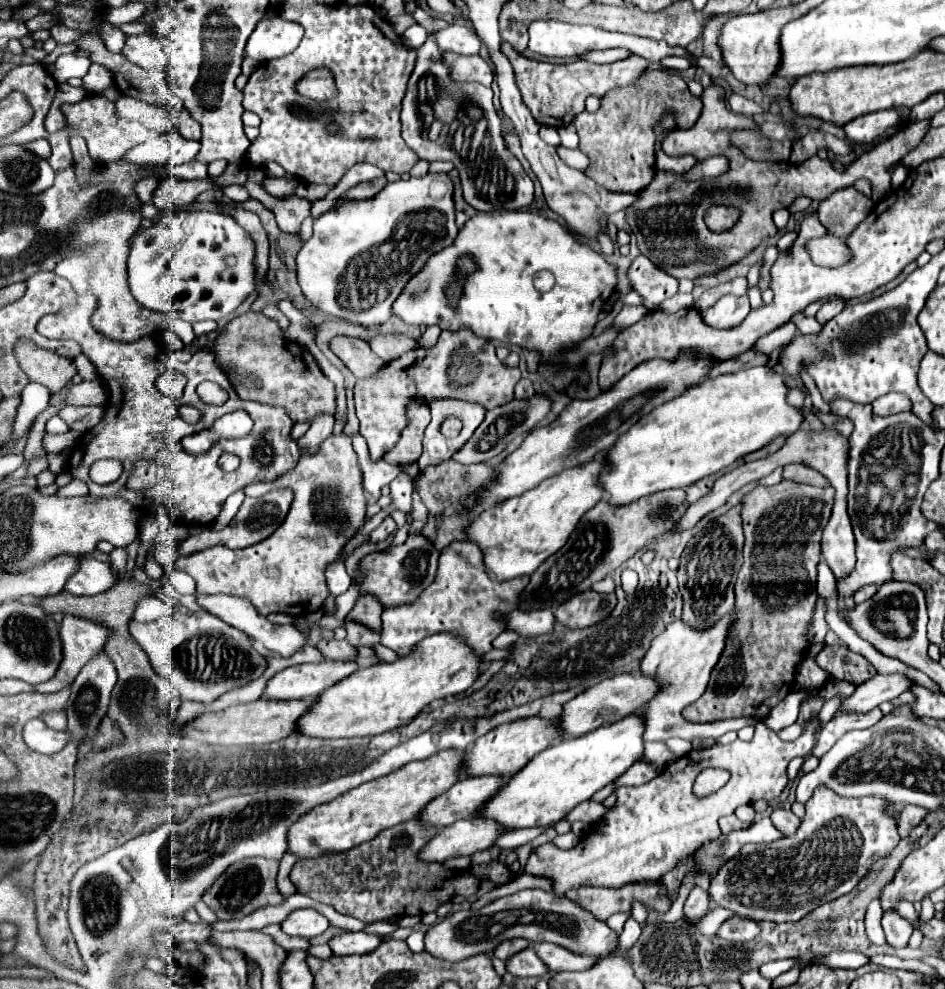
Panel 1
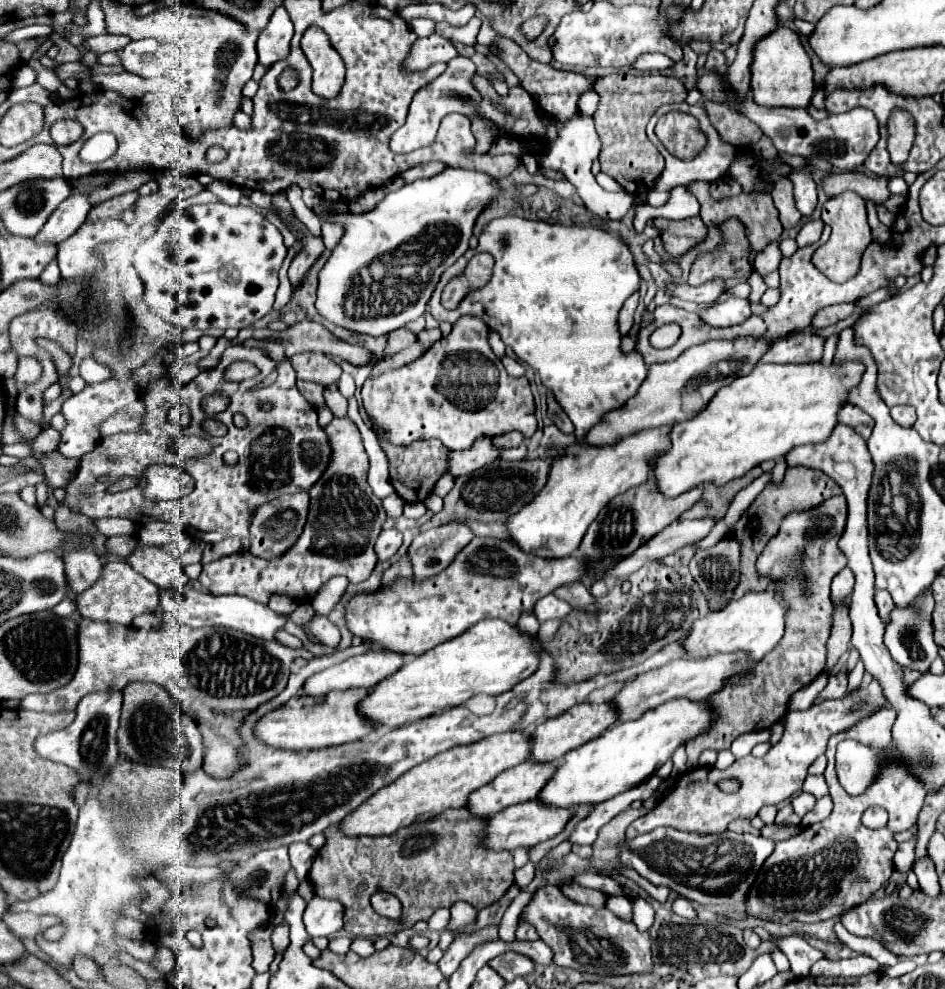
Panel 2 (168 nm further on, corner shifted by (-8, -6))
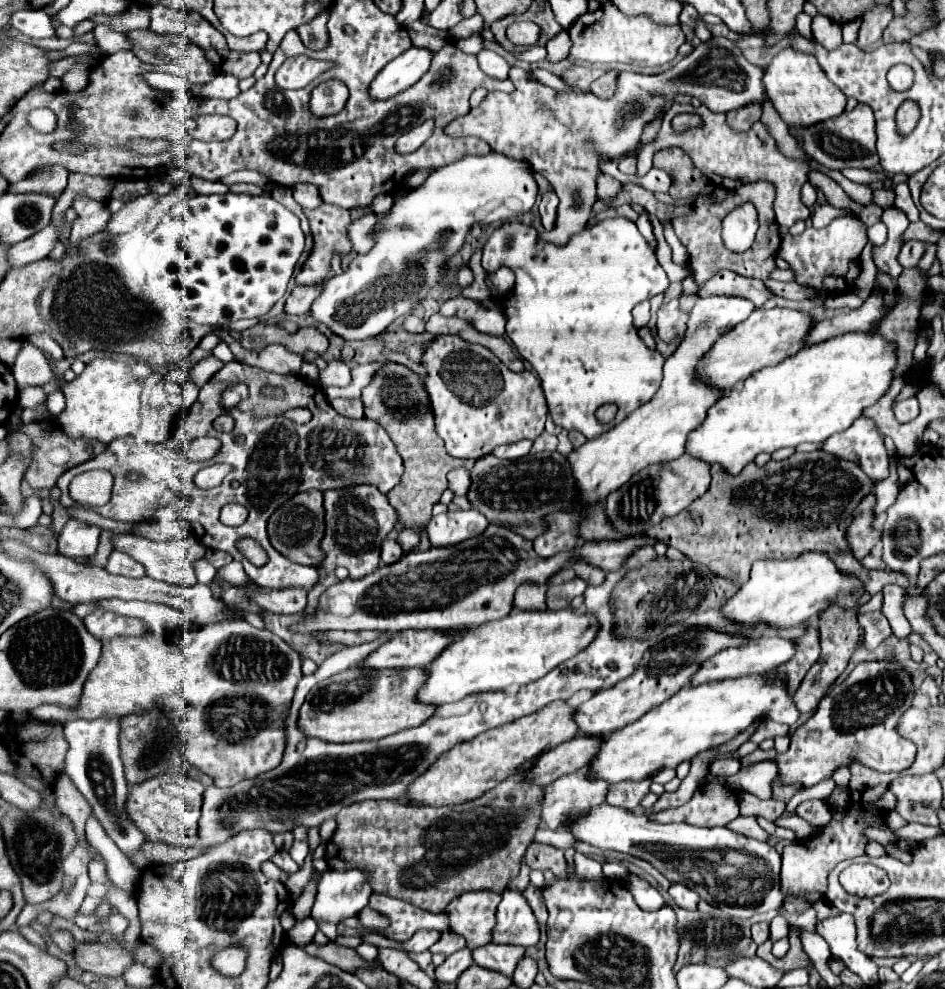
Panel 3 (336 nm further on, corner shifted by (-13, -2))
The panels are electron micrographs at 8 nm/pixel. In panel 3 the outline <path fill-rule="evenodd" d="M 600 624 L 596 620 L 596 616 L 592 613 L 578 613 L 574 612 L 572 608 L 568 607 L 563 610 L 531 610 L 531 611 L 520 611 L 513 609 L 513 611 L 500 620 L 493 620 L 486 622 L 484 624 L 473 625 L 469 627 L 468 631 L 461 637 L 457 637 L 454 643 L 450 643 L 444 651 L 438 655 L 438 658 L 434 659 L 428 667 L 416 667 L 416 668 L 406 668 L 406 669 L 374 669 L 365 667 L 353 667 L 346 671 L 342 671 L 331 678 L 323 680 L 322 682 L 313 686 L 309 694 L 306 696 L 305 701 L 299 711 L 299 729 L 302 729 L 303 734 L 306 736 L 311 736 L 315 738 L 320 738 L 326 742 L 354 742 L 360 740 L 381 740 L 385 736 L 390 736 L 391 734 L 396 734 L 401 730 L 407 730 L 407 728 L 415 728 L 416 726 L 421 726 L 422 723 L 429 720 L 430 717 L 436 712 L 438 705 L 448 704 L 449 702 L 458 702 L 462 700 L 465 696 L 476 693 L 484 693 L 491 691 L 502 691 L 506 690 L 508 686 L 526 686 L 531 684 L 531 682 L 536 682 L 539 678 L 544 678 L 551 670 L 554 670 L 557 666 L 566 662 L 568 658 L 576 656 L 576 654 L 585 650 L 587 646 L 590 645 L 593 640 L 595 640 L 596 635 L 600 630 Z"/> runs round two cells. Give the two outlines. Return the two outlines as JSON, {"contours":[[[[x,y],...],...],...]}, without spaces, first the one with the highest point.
{"contours":[[[[568,607],[563,610],[513,611],[500,620],[473,625],[454,643],[450,643],[427,667],[427,682],[419,689],[417,700],[424,705],[443,705],[458,702],[465,696],[476,693],[506,690],[508,686],[526,686],[544,678],[551,670],[566,662],[568,658],[585,650],[600,630],[600,624],[592,613],[574,612]]],[[[353,667],[313,686],[299,711],[299,729],[303,734],[326,742],[381,740],[407,728],[421,726],[436,712],[438,705],[424,705],[417,700],[419,689],[427,682],[427,667],[406,669],[374,669]]]]}

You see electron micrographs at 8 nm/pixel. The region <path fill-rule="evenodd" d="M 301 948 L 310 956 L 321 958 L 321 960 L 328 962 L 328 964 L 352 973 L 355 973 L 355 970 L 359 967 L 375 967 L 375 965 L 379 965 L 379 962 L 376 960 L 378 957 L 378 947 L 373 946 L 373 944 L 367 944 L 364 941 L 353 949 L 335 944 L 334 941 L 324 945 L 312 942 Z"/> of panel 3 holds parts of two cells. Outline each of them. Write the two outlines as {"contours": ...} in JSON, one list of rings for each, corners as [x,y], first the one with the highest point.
{"contours":[[[[330,941],[328,944],[324,945],[312,942],[301,948],[310,954],[310,956],[321,958],[321,960],[328,962],[328,964],[332,964],[342,970],[350,971],[352,973],[355,973],[355,970],[359,967],[375,967],[375,965],[379,965],[377,960],[365,962],[356,954],[355,950],[335,944],[334,941]]],[[[364,941],[356,946],[356,948],[353,948],[353,950],[355,950],[356,954],[365,962],[372,962],[378,957],[378,947],[373,946],[373,944],[367,944]]]]}

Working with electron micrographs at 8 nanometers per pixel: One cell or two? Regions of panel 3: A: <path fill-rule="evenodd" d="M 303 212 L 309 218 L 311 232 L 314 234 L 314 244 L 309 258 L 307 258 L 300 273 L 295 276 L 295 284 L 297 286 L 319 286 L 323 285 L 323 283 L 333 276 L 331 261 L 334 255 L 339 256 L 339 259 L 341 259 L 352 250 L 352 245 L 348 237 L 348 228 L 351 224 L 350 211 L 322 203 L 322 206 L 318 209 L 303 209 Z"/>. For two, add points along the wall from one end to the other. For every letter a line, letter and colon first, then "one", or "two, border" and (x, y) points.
A: one

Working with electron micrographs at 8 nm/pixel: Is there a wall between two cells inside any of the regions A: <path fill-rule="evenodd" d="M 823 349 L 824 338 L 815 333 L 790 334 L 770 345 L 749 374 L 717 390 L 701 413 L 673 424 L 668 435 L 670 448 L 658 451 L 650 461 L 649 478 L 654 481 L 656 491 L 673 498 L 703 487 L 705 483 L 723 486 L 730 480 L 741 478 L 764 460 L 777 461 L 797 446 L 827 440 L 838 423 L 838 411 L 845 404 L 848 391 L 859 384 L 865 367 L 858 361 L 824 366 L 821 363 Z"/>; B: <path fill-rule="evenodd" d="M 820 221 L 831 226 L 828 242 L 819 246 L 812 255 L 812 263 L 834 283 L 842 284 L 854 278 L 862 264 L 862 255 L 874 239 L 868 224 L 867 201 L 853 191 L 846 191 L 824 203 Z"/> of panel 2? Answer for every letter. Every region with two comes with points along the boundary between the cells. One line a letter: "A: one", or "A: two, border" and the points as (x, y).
A: two, border (820, 361), (806, 364), (760, 363)
B: one

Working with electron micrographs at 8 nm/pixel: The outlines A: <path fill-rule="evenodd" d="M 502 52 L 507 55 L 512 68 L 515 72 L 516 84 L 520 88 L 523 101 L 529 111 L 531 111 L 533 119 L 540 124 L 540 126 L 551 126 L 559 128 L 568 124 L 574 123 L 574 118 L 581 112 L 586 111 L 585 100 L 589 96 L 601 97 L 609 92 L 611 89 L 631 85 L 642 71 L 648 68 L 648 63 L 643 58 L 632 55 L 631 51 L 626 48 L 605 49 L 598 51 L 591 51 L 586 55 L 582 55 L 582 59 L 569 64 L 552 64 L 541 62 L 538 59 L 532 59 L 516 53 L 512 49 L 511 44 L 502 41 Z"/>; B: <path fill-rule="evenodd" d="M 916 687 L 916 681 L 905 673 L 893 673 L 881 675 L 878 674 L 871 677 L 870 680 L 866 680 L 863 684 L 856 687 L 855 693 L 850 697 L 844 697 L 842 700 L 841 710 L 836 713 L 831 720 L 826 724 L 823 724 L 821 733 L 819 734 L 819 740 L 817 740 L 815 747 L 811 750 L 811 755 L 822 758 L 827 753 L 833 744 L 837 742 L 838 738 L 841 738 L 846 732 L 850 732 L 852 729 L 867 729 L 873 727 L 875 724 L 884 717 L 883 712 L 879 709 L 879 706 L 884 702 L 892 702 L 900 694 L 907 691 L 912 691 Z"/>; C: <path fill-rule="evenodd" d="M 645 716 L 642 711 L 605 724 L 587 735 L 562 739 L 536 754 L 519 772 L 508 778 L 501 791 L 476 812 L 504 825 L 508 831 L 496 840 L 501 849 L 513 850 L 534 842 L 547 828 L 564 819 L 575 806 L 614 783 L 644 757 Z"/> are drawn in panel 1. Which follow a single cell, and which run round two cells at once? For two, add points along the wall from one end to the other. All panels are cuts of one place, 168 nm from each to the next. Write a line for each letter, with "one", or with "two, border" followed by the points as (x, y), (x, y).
A: two, border (631, 56), (601, 64), (582, 59)
B: two, border (878, 707), (876, 706), (863, 712), (854, 709), (841, 710)
C: two, border (554, 823), (521, 827), (508, 831)

